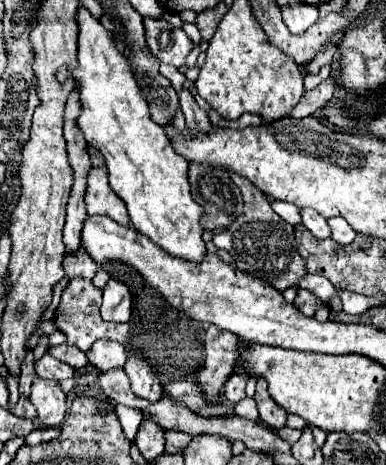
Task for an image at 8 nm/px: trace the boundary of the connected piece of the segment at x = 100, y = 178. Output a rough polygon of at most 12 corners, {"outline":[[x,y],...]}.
{"outline":[[106,168],[90,170],[88,212],[130,224],[124,200],[108,184]]}

